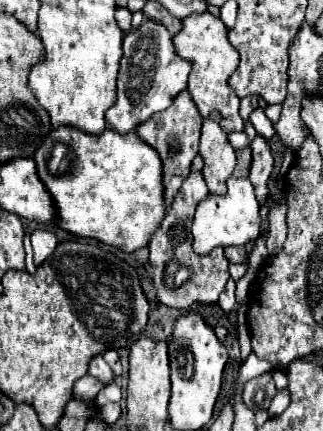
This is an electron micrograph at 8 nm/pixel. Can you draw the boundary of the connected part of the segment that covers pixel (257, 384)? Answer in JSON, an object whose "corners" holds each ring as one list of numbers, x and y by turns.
{"corners":[[266,372,266,374,262,374,258,378,252,378,250,382,246,382,242,398,244,398,244,404,256,412,256,410,268,410,274,394,276,394,274,380]]}

